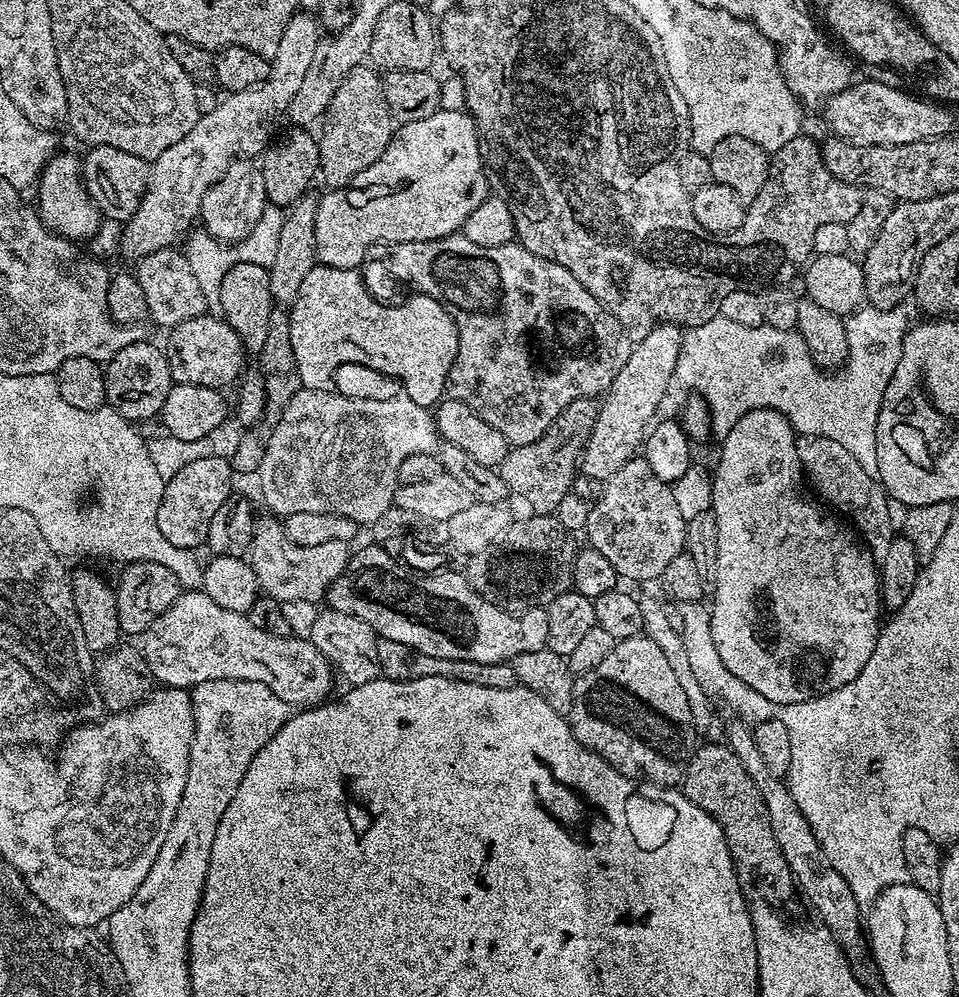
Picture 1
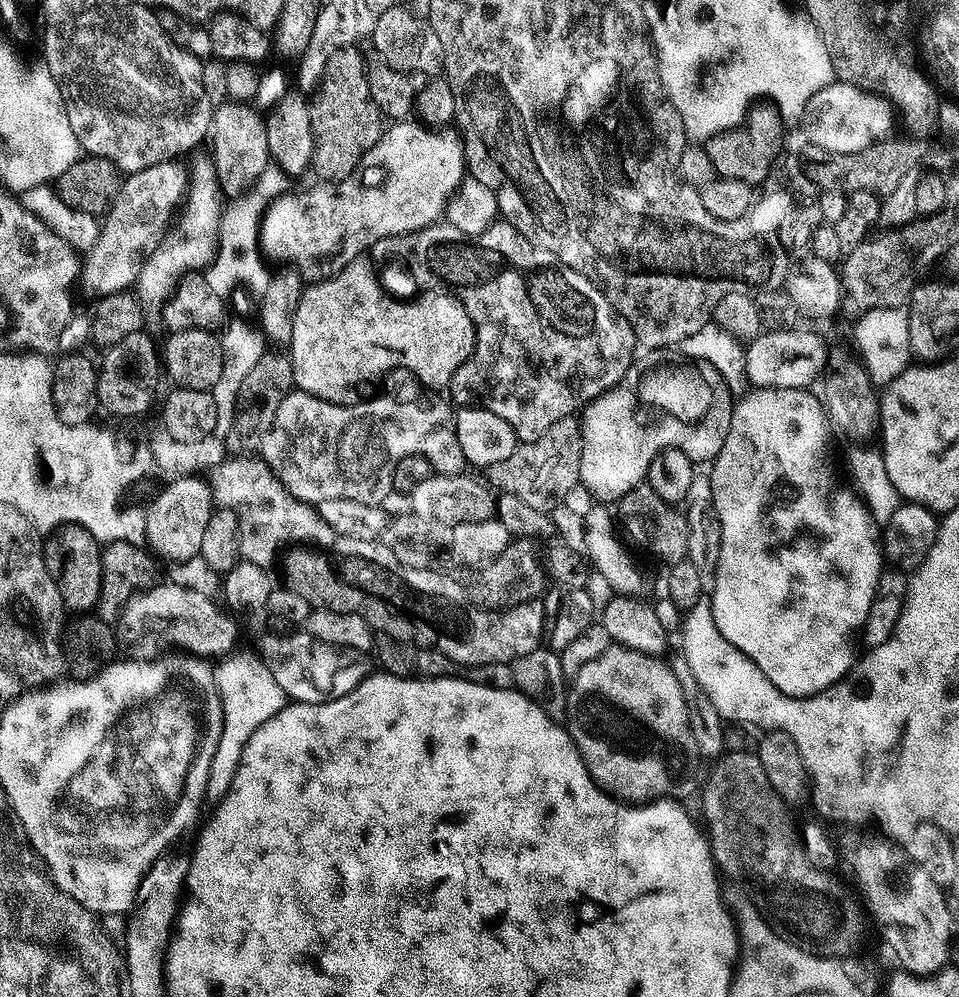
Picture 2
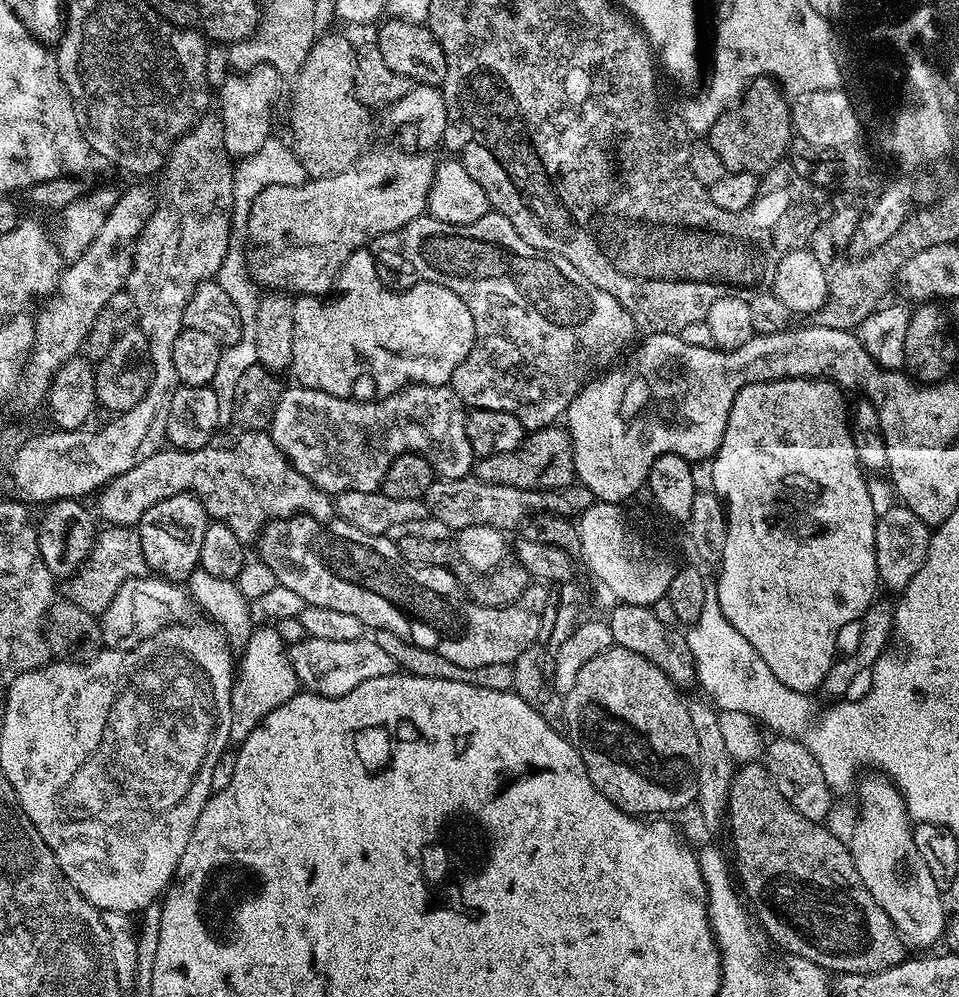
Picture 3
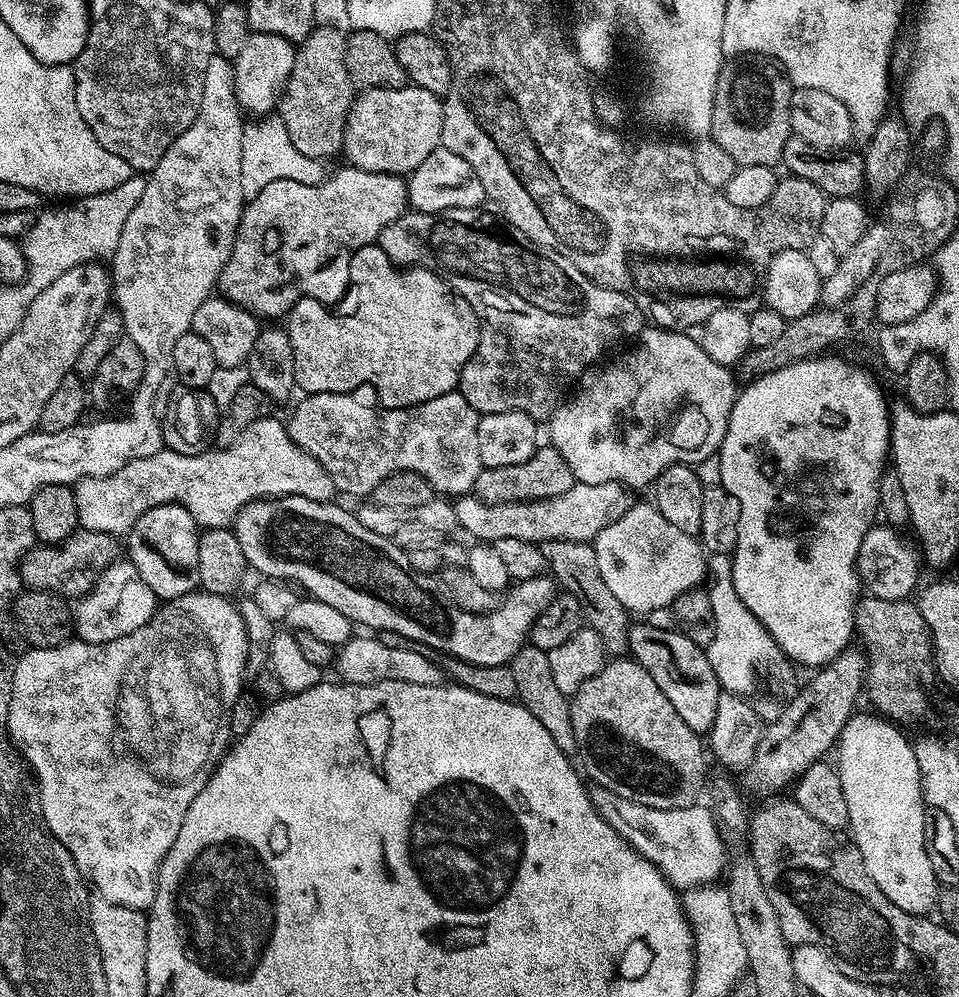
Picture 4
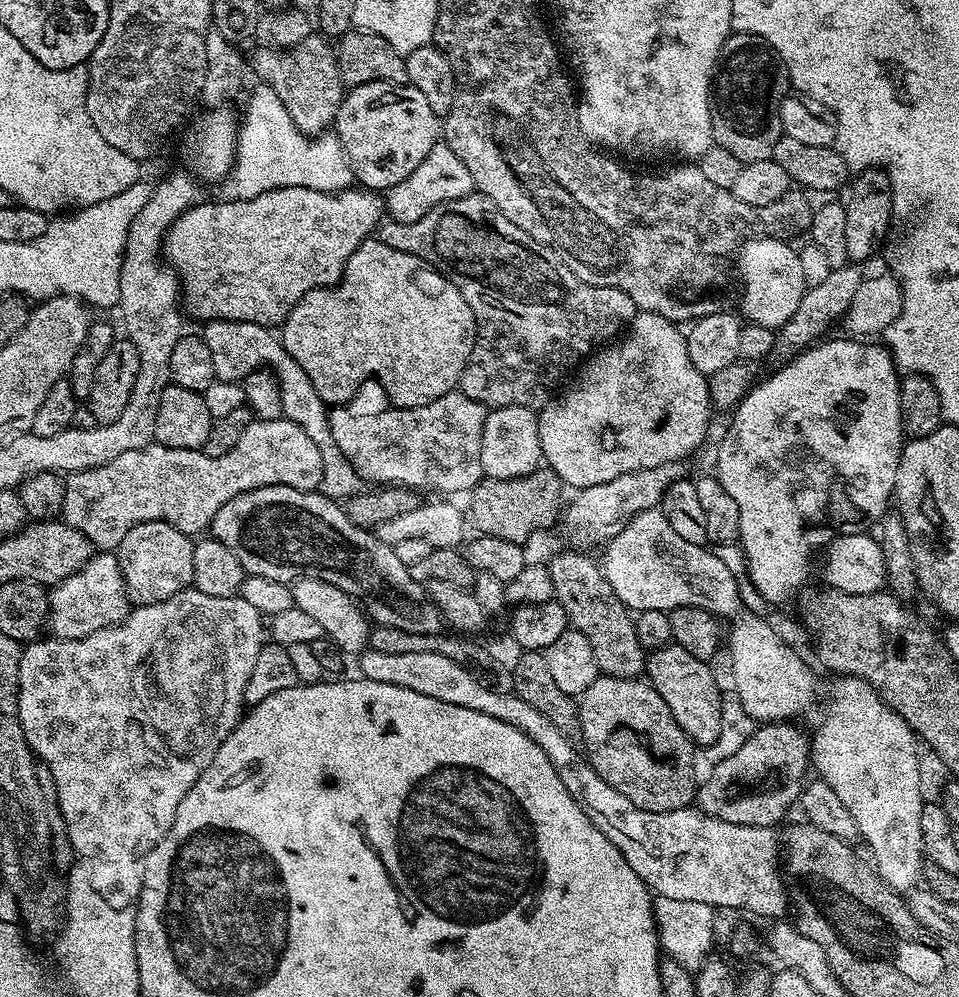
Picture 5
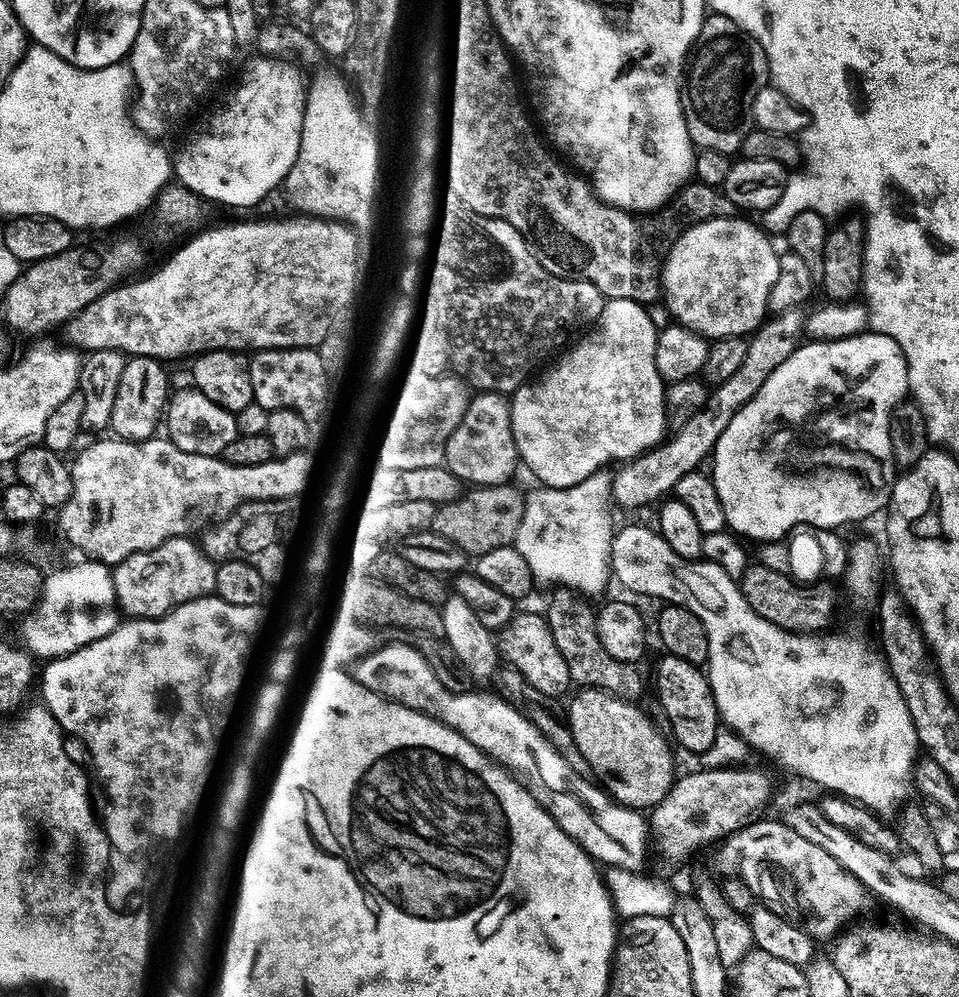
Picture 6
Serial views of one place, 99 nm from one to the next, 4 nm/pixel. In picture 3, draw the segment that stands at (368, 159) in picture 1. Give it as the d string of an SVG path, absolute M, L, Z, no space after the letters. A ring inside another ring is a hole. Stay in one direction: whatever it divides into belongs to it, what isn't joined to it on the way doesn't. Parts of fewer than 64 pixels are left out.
M336 32L329 36L321 35L294 77L294 83L290 147L300 159L303 175L321 180L342 174L342 170L350 170L350 166L354 166L369 147L373 116L368 105L356 97L354 44Z

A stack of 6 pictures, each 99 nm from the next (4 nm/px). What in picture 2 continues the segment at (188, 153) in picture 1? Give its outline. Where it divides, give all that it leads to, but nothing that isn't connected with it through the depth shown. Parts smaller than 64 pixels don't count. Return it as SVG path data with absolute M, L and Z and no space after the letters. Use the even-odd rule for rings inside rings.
M176 158L163 160L146 170L131 173L121 183L120 193L112 201L112 205L109 206L106 215L103 217L97 242L82 260L79 283L82 288L84 284L85 290L92 295L92 298L109 296L114 292L123 292L135 285L146 253L153 246L160 243L164 233L168 231L173 223L174 217L177 215L178 209L185 198L185 192L188 190L189 169L184 164L183 166L180 165L180 162Z

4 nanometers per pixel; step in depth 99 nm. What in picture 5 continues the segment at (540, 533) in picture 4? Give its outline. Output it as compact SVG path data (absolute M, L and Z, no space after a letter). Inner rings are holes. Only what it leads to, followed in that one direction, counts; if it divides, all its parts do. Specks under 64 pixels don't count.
M675 460L662 466L654 466L650 470L634 470L620 474L618 478L610 478L610 482L602 482L598 486L579 489L569 504L567 501L562 512L562 520L574 531L582 532L588 538L598 538L601 542L607 542L622 531L624 524L630 522L630 518L651 508L659 508L668 487L685 479L684 466L681 461Z

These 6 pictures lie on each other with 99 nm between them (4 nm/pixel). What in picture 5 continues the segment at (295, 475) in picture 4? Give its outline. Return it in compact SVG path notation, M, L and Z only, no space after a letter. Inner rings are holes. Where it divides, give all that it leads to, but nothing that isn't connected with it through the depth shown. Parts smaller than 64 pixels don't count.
M283 418L253 419L252 424L246 426L246 434L242 434L238 446L221 456L207 456L204 451L195 448L168 448L153 442L142 450L126 450L126 454L118 454L118 458L109 464L71 473L64 481L66 498L62 519L64 523L74 526L74 530L86 534L96 550L119 549L122 538L126 538L134 526L151 520L165 520L167 524L175 524L178 530L196 538L211 529L214 514L218 514L218 510L222 510L222 506L238 494L275 484L288 484L303 492L314 492L319 489L322 477L324 463L320 448L314 438L302 430L302 426Z

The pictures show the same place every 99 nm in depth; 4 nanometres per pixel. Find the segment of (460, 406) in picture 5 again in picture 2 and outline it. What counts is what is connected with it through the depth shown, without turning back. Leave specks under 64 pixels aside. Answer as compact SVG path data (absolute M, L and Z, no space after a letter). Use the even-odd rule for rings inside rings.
M411 383L402 385L389 396L376 396L361 404L335 404L308 392L293 390L286 398L282 398L282 406L278 406L278 414L270 430L258 445L259 455L292 495L313 506L319 506L330 498L354 498L354 502L383 505L383 500L393 495L394 466L398 466L398 462L407 456L425 456L439 475L461 475L465 471L466 461L462 446L458 446L458 438L454 434L453 405L440 397L443 395L419 383Z

